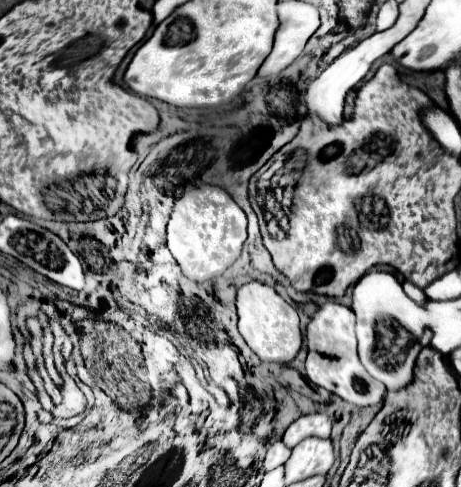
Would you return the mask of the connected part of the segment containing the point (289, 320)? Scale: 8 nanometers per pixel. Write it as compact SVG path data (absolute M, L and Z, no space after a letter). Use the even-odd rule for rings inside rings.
M250 281L238 289L236 295L238 311L238 331L248 343L248 347L260 357L260 361L290 363L302 347L300 319L292 305L288 305L270 285L260 281Z

